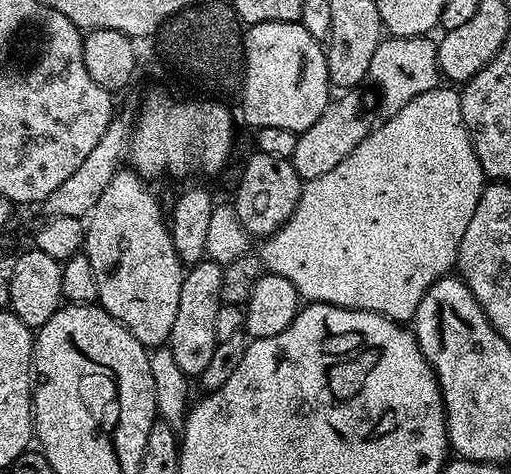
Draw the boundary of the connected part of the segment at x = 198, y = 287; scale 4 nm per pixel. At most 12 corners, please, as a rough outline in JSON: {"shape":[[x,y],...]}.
{"shape":[[222,264],[183,277],[168,348],[190,377],[214,356]]}

